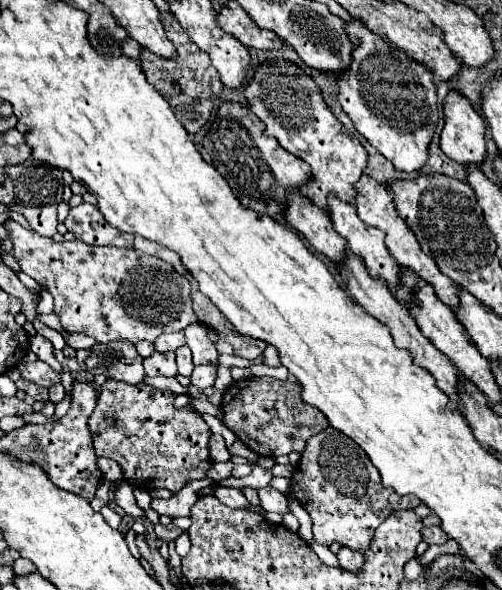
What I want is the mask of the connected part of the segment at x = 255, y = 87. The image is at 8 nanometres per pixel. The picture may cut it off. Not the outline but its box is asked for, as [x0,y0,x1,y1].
[244,60,368,212]

